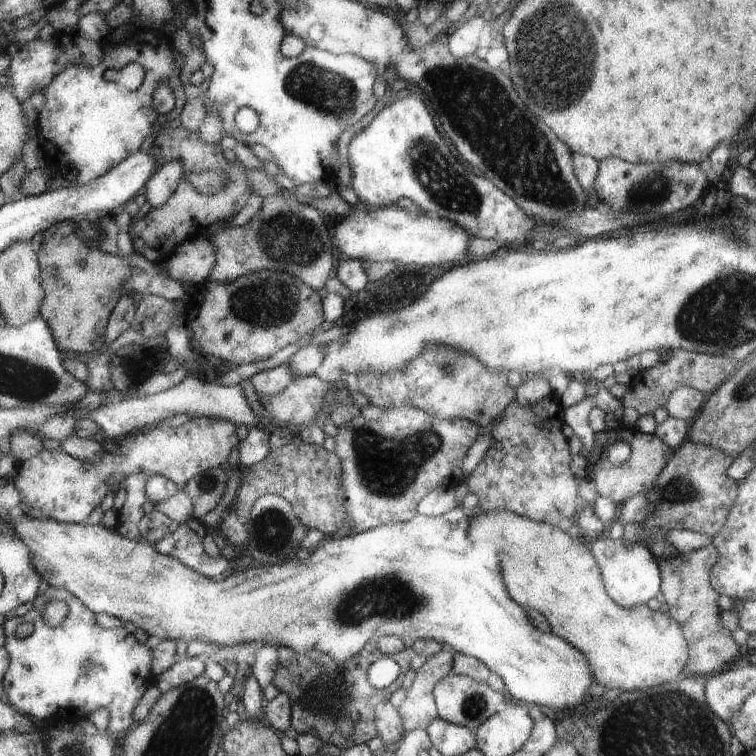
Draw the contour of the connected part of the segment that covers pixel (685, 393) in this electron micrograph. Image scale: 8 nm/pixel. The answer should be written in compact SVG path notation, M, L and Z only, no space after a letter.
M677 387L669 394L664 406L669 417L681 419L689 424L702 407L706 395L693 387Z

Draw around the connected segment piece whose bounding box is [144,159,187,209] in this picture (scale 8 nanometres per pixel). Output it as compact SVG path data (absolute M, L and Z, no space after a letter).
M180 159L172 160L157 170L147 181L144 189L151 209L163 206L177 190L179 183L186 177L183 161Z

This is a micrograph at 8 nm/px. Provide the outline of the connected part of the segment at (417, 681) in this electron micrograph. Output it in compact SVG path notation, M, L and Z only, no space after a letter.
M441 650L426 658L424 664L416 670L414 679L397 708L405 732L423 730L438 717L432 690L441 678L451 672L452 658L449 651Z

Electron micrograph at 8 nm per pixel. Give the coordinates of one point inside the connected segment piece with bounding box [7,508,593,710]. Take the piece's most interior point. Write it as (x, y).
(421, 579)

